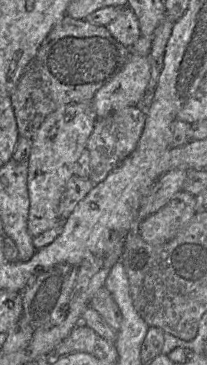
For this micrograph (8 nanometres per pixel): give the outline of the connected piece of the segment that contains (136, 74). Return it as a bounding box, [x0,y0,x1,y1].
[92,55,151,118]

